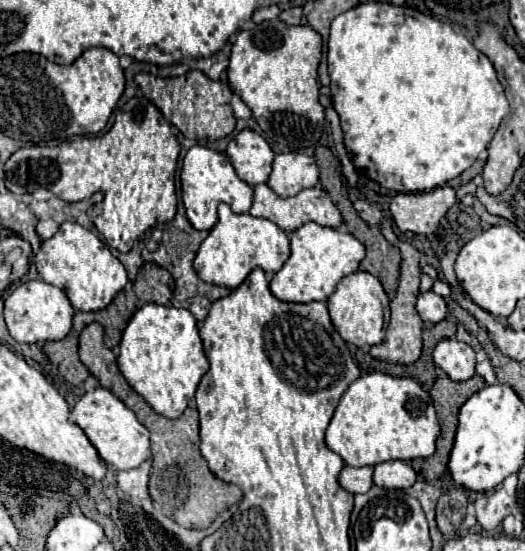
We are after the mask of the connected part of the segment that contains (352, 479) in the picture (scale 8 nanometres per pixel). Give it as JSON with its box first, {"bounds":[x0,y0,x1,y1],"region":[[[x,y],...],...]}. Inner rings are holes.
{"bounds":[338,467,372,493],"region":[[[348,467],[340,471],[338,483],[348,491],[348,493],[366,493],[372,487],[372,467]]]}

